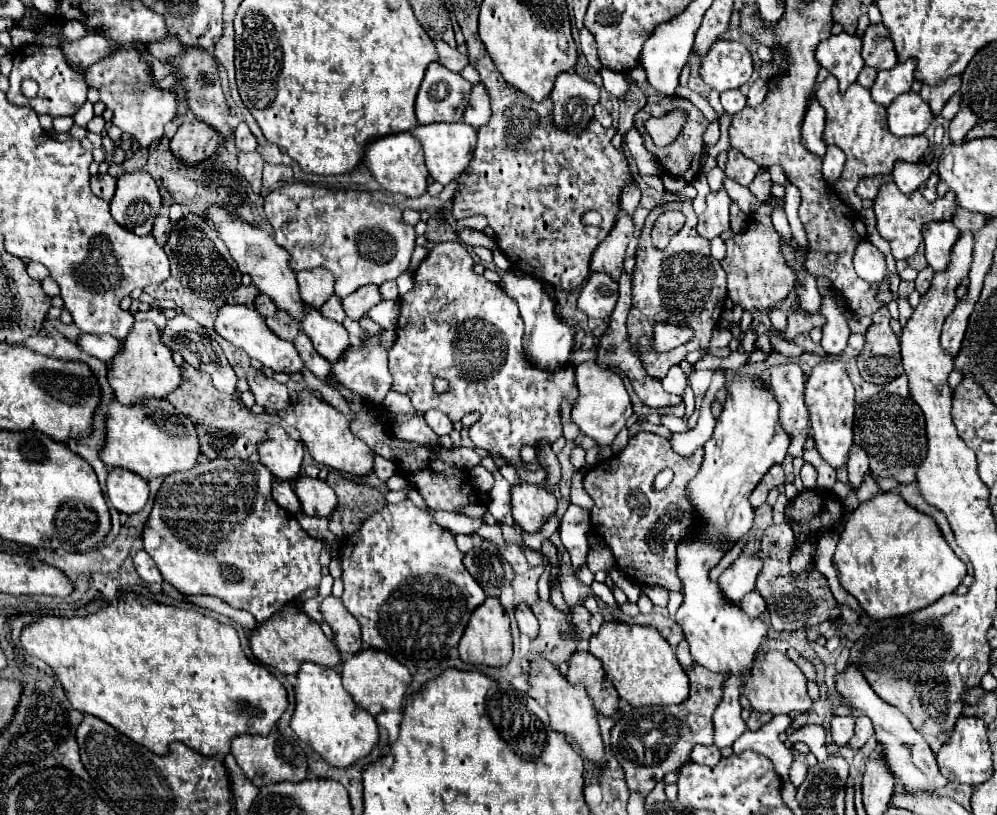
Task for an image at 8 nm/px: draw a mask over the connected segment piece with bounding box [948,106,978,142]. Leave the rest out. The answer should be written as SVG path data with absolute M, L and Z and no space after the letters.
M964 106L960 108L960 112L954 116L954 120L950 120L950 128L948 128L948 136L950 142L962 142L962 138L968 134L968 130L976 124L976 116Z

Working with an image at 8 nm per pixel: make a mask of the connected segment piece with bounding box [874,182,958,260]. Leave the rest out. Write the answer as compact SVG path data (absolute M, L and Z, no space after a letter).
M894 182L884 184L874 200L874 214L878 220L878 232L890 242L892 256L896 260L906 260L912 254L916 254L920 242L922 242L922 226L932 220L952 220L956 214L956 196L948 192L944 198L938 198L934 202L928 202L920 192L914 192L910 196L902 194Z

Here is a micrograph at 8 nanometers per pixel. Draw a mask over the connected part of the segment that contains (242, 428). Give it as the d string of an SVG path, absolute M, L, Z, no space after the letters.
M182 366L182 386L172 392L168 396L170 404L182 412L184 416L192 418L194 424L196 424L196 430L198 430L198 436L200 436L200 448L202 448L202 454L208 456L210 460L214 458L250 458L260 442L264 442L264 438L268 438L266 430L268 426L278 426L280 424L280 416L276 414L252 414L250 408L246 408L242 404L240 398L228 398L228 394L220 394L208 374L192 368L192 366Z

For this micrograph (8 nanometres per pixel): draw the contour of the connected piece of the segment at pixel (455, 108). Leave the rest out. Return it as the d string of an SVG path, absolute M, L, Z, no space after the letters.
M432 62L416 98L416 118L420 124L458 122L470 98L468 80L448 68Z

